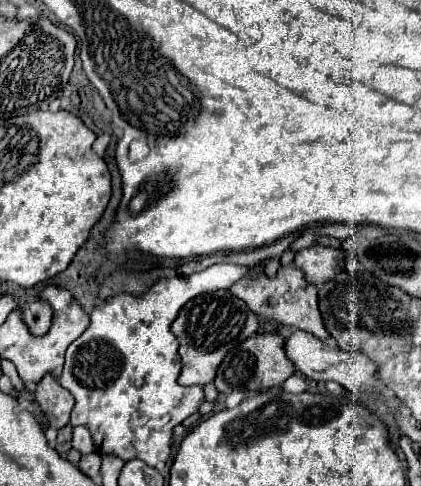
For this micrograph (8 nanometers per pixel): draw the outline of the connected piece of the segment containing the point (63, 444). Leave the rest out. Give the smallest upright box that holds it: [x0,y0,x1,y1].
[55,424,73,456]

